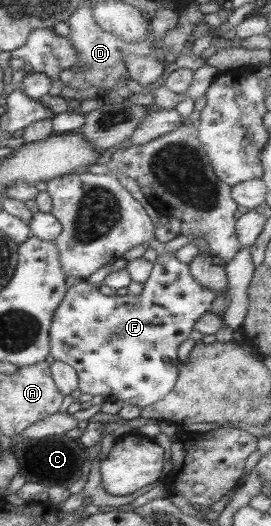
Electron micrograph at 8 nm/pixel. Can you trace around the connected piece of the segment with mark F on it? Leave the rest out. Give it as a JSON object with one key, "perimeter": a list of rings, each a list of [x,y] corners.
{"perimeter":[[[172,252],[158,255],[140,294],[109,295],[98,291],[98,284],[82,279],[66,289],[63,299],[52,313],[49,328],[49,354],[52,360],[63,362],[77,374],[77,389],[81,393],[102,396],[104,400],[121,400],[141,409],[166,396],[177,379],[178,358],[176,350],[188,338],[194,322],[207,312],[215,292],[198,284],[185,262],[180,262]]]}

